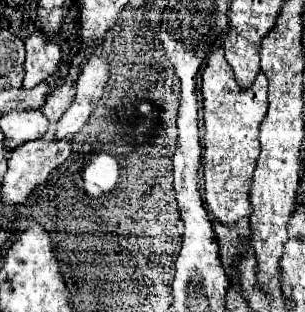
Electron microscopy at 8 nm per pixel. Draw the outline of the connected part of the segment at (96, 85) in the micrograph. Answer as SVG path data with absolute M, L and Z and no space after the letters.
M92 55L92 59L84 65L78 81L76 81L76 95L70 107L64 111L56 125L58 139L70 139L80 127L88 121L90 113L98 105L104 85L108 81L108 59L100 55Z

